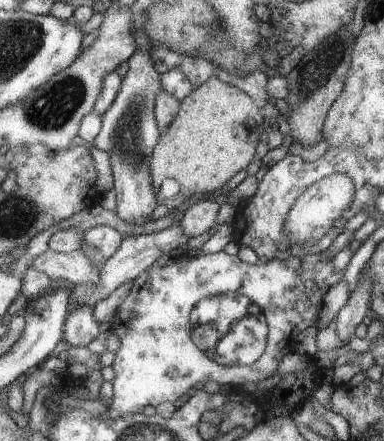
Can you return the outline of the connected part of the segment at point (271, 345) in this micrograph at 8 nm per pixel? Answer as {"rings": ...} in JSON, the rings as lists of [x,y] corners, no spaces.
{"rings":[[[213,252],[209,254],[201,254],[200,256],[176,257],[169,265],[153,265],[151,269],[147,269],[137,279],[134,279],[128,296],[123,300],[120,306],[116,309],[110,331],[120,340],[120,346],[116,350],[117,359],[112,365],[112,369],[116,373],[116,378],[113,380],[113,400],[109,406],[109,417],[111,419],[121,419],[127,415],[137,415],[142,413],[144,407],[151,405],[157,409],[160,403],[171,401],[175,403],[177,399],[183,400],[190,395],[191,390],[200,389],[209,381],[216,381],[220,385],[225,385],[228,388],[240,388],[245,383],[261,383],[267,377],[275,375],[276,371],[283,361],[285,355],[299,351],[297,345],[297,335],[309,327],[317,325],[323,314],[323,301],[325,295],[329,293],[329,289],[343,280],[344,270],[335,271],[332,263],[333,257],[330,260],[325,256],[325,253],[307,254],[304,257],[289,256],[285,260],[267,261],[267,263],[249,264],[241,261],[237,254],[227,254],[226,252]]]}

